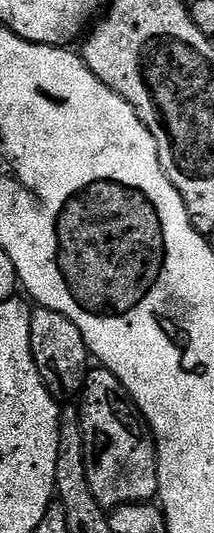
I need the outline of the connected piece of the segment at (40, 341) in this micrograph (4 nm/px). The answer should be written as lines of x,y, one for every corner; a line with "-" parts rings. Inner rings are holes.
36,306
32,308
30,318
30,346
46,390
50,390
57,402
68,402
64,400
70,399
72,395
73,399
81,391
84,378
90,371
90,357
82,330
78,330
70,318
58,314
58,310

